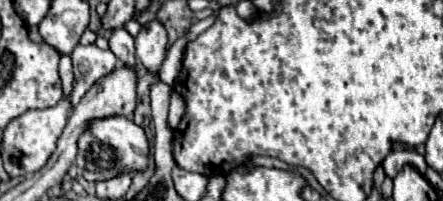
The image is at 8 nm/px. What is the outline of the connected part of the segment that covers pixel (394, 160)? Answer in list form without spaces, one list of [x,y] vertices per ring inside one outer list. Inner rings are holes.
[[[416,150],[390,152],[390,154],[384,158],[384,162],[382,162],[382,166],[384,166],[384,170],[386,170],[386,174],[388,174],[390,178],[394,178],[396,172],[400,172],[400,168],[402,168],[404,164],[412,164],[420,174],[426,172],[426,160],[424,160],[424,156],[418,154]]]

